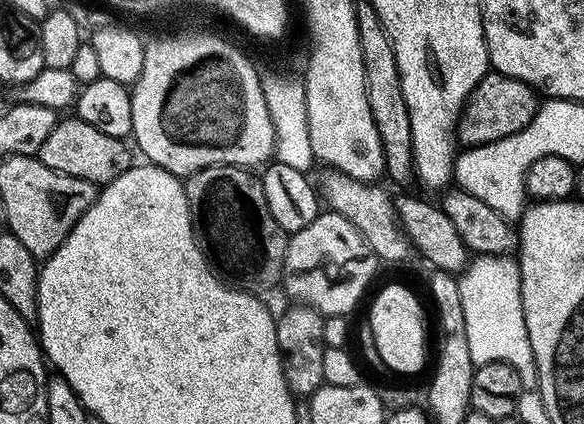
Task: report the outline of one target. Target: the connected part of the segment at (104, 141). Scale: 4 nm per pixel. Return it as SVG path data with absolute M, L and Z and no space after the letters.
M62 117L52 133L48 133L44 145L40 145L36 158L48 165L48 169L56 169L56 173L80 177L95 185L105 185L116 181L116 177L120 177L120 173L124 173L132 165L129 146L131 144L126 139L108 137L108 133L100 133L96 125L88 125L88 121L77 117Z

